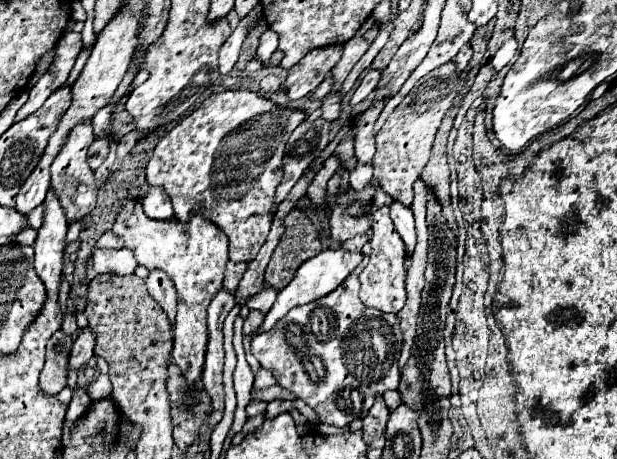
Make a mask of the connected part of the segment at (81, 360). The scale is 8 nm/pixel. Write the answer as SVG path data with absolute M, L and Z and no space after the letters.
M84 328L70 350L68 370L82 370L82 366L86 366L92 354L94 354L94 332L90 328Z

